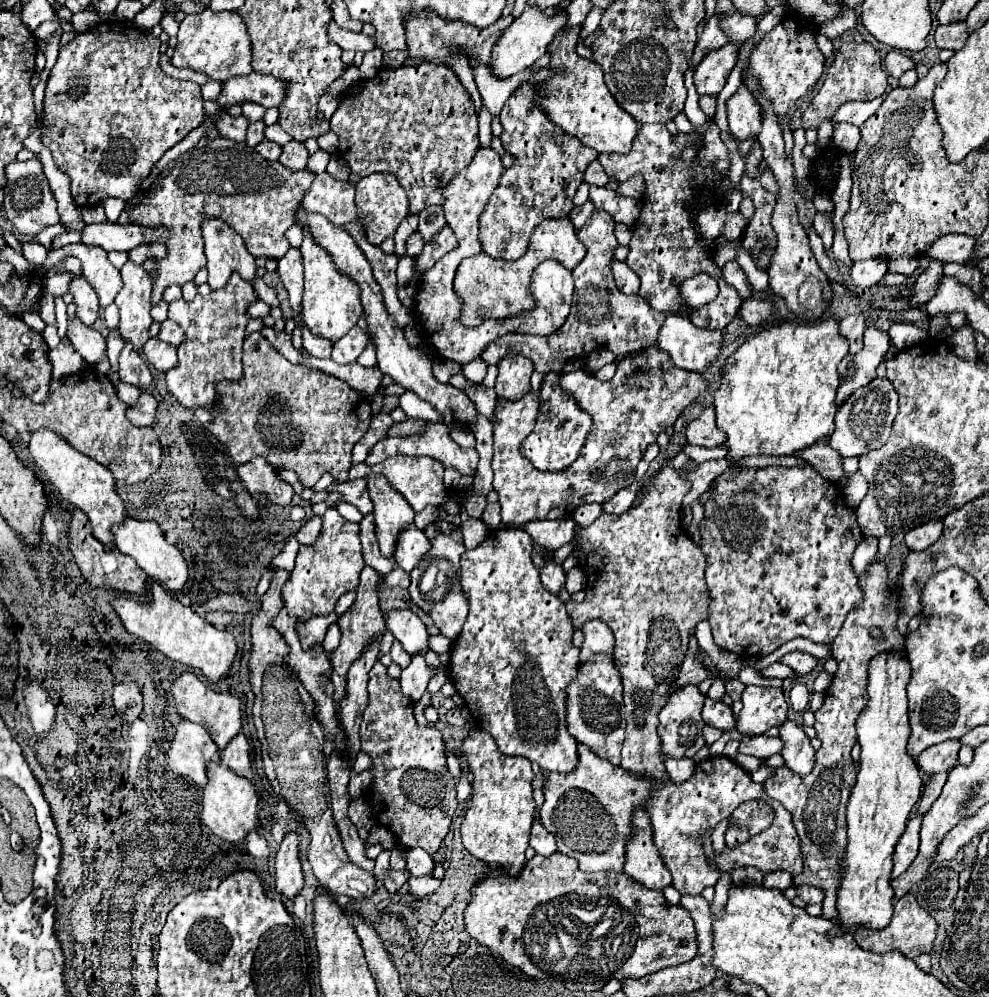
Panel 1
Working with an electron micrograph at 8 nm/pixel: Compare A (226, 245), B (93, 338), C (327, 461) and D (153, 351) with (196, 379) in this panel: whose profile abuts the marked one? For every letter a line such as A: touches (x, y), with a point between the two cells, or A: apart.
A: touches (230, 277)
B: apart
C: touches (229, 380)
D: touches (177, 361)

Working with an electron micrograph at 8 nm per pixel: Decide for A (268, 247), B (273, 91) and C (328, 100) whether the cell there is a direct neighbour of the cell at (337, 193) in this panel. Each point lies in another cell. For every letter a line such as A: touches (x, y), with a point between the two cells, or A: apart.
A: touches (307, 189)
B: apart
C: apart

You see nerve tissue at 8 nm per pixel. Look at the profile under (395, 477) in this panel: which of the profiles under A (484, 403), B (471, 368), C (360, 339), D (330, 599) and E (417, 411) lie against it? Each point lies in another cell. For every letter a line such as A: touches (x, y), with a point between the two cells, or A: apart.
A: apart
B: apart
C: apart
D: apart
E: apart

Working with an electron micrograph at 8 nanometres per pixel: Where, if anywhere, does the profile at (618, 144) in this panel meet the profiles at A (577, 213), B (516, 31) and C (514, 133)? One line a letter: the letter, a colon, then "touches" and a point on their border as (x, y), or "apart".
A: apart
B: touches (553, 37)
C: touches (558, 125)

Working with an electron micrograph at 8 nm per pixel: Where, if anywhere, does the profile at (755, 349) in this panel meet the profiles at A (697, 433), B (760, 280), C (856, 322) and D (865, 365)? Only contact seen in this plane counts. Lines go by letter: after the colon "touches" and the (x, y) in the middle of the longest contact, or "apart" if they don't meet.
A: touches (717, 426)
B: apart
C: touches (844, 336)
D: touches (839, 381)

